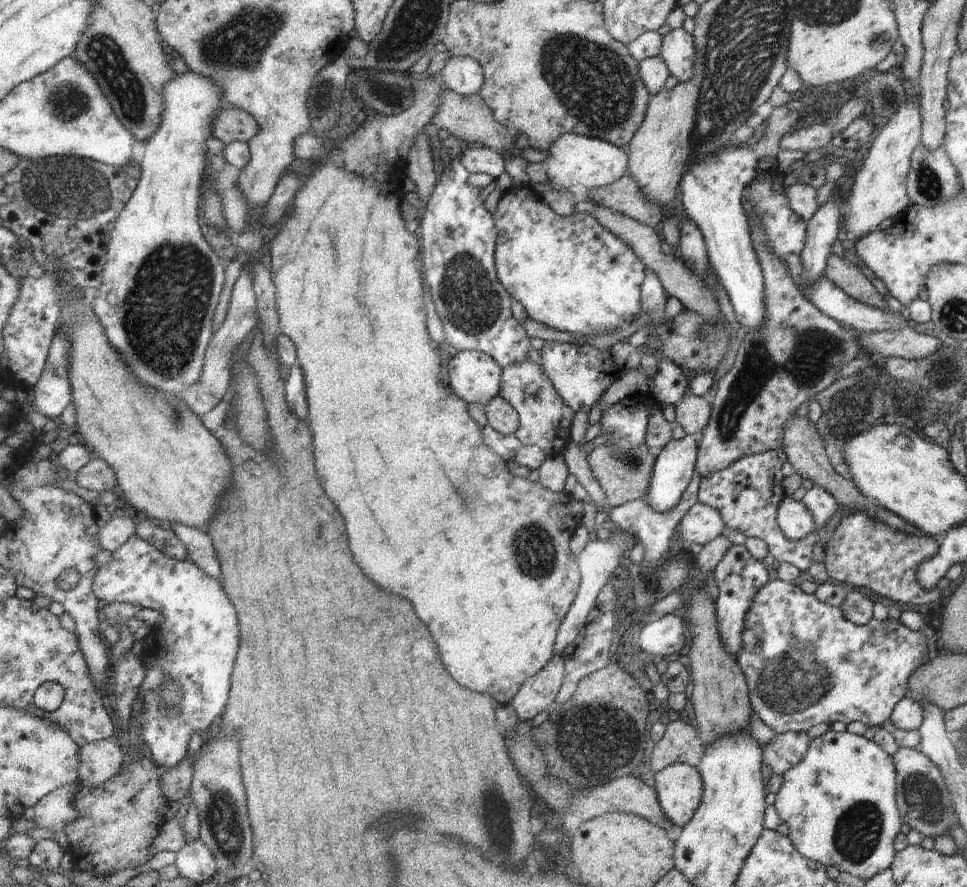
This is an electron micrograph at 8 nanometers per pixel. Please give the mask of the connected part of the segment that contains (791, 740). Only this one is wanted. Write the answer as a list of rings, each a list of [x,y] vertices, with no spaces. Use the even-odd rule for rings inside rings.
[[[786,732],[776,734],[763,750],[763,760],[772,769],[772,774],[784,776],[800,764],[810,745],[807,732]]]

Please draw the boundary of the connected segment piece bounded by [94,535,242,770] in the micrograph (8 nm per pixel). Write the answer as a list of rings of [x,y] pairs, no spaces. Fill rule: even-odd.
[[[138,535],[114,553],[112,564],[98,570],[94,592],[102,604],[136,604],[158,610],[166,618],[164,626],[149,633],[162,635],[165,647],[163,652],[162,646],[150,647],[158,664],[145,665],[146,676],[139,692],[144,703],[136,721],[142,729],[140,739],[156,764],[162,770],[175,769],[188,758],[192,735],[214,730],[230,702],[232,676],[242,644],[238,610],[222,584],[191,558],[170,558]],[[168,678],[174,678],[184,690],[184,702],[178,710],[166,708],[160,694]]]

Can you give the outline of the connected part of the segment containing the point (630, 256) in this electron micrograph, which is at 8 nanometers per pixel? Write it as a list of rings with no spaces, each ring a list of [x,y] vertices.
[[[530,184],[522,188],[513,186],[507,193],[504,193],[493,216],[496,218],[498,229],[500,230],[497,247],[497,264],[500,281],[506,286],[506,289],[508,289],[508,292],[512,294],[515,300],[524,304],[526,311],[533,320],[550,326],[550,328],[556,328],[560,332],[576,334],[576,336],[606,336],[606,334],[617,334],[620,330],[624,330],[632,322],[636,321],[637,317],[644,314],[644,310],[642,309],[642,286],[646,282],[649,268],[642,261],[642,258],[638,256],[636,250],[628,242],[618,237],[616,233],[600,224],[597,216],[578,212],[569,216],[555,212],[546,204],[545,200],[542,200],[541,195]]]

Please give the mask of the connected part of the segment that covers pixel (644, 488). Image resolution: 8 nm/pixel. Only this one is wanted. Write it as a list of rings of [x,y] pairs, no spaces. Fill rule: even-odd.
[[[648,444],[639,448],[630,448],[630,450],[602,445],[594,448],[589,456],[590,465],[611,507],[620,507],[633,501],[643,501],[649,497],[657,461],[658,456]]]

